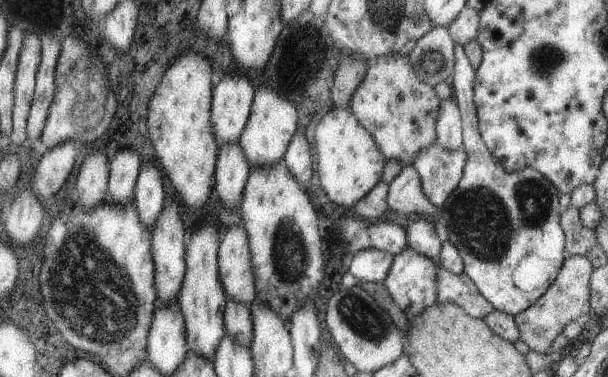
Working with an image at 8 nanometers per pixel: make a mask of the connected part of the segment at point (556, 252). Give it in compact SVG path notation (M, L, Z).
M454 45L453 69L449 83L451 94L458 105L461 114L462 148L466 153L460 181L450 196L444 201L439 220L444 220L448 238L454 243L458 255L462 257L463 273L474 283L476 290L485 301L498 312L518 315L528 309L556 279L562 261L566 257L565 236L558 217L564 211L558 203L559 193L534 169L525 168L520 171L506 171L494 157L488 153L477 131L477 118L473 103L473 86L475 70L472 69L463 47Z

